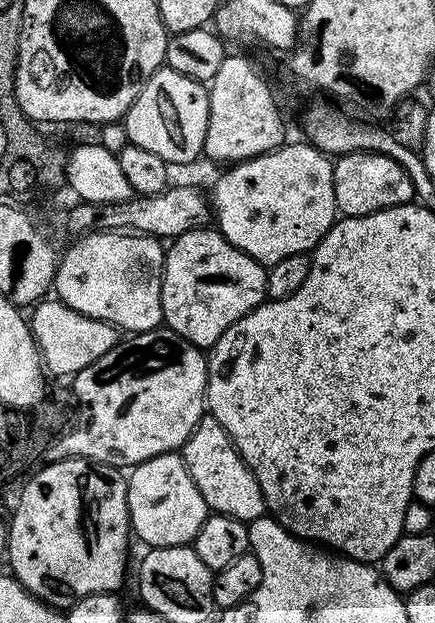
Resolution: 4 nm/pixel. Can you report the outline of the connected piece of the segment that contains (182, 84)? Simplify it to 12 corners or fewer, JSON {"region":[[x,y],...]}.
{"region":[[165,65],[122,126],[164,163],[204,155],[208,87]]}

